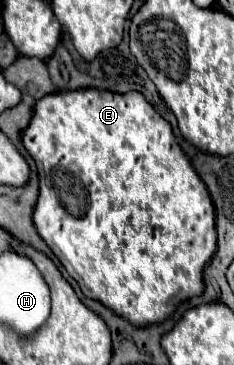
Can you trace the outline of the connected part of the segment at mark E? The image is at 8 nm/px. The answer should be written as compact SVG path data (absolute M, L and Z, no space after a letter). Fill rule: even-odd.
M80 88L80 90L54 92L50 96L44 96L34 106L34 116L26 132L22 134L22 142L24 142L24 148L30 152L30 156L36 158L36 168L40 178L40 196L34 208L36 230L42 236L42 240L48 244L48 248L56 254L56 258L62 262L66 272L78 282L86 298L102 302L104 306L114 310L118 316L128 320L132 326L148 326L148 324L164 322L182 300L202 294L204 290L202 272L216 252L216 226L214 226L212 198L208 194L206 184L196 174L190 160L184 156L182 148L178 146L170 124L146 102L146 98L140 92L116 94L108 90Z

